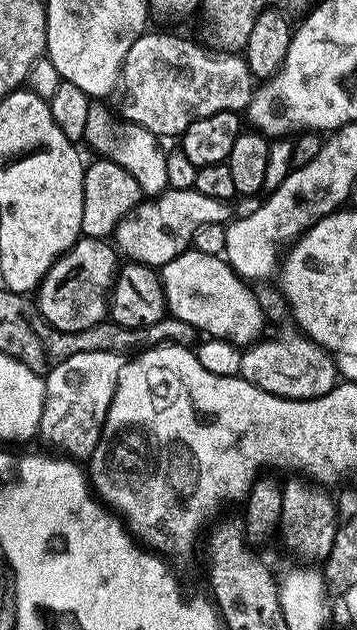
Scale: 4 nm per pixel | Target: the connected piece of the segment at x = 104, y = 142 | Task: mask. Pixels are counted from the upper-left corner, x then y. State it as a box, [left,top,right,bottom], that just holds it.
[84,104,167,198]

